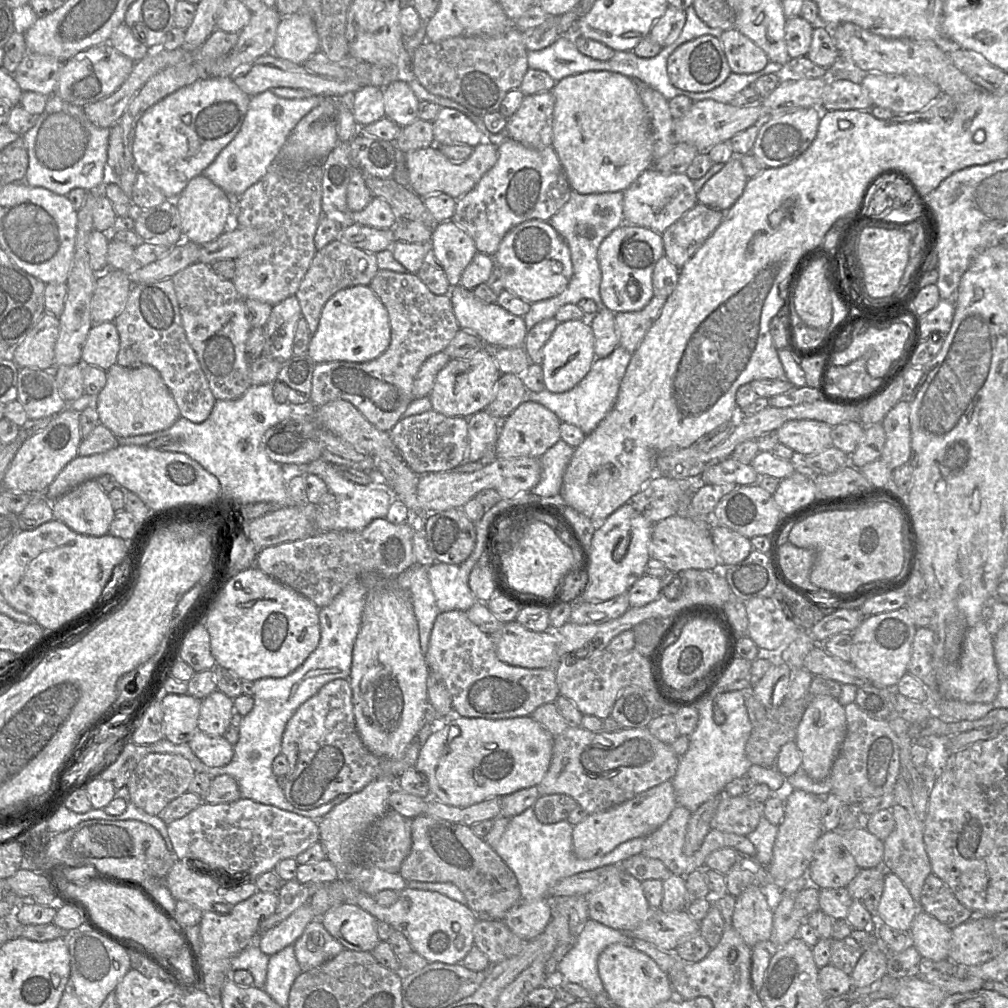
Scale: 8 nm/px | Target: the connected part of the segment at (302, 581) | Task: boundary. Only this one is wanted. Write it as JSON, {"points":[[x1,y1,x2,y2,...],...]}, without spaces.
{"points":[[376,518,359,531,314,533,300,540,265,547,258,551,254,566,322,608,330,604,343,587,361,573,378,573,386,578,394,578,416,564,413,533,409,522,393,524,386,518]]}

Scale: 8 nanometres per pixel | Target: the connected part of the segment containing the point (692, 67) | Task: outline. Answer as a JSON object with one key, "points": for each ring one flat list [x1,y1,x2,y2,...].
{"points":[[703,35,675,49,668,57,667,73,671,83,681,90,706,92,720,86,732,71,719,38]]}

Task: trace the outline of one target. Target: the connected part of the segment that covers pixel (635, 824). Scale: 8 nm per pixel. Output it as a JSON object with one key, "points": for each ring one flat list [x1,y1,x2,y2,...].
{"points":[[671,780,665,781,635,797,602,812,589,814,583,821,573,826,573,853,580,859,608,854,621,843,646,837,657,830,677,806]]}

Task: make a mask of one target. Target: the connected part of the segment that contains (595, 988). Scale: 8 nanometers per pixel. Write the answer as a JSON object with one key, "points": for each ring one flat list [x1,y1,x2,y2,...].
{"points":[[589,918,576,936,573,948,558,963,556,970,562,973,565,981,582,986,592,995,605,993,597,967,600,953,615,943,635,948,633,938,629,933]]}

